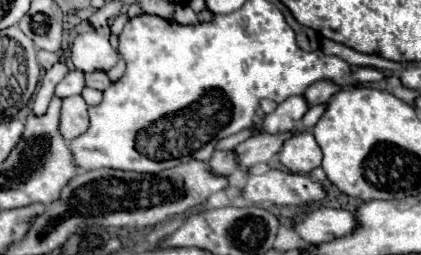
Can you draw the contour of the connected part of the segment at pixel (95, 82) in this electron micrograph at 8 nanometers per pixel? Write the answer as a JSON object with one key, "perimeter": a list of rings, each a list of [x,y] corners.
{"perimeter":[[[90,72],[90,74],[86,74],[86,86],[90,86],[90,88],[104,90],[104,88],[108,88],[108,84],[110,84],[110,78],[106,76],[106,72]]]}

